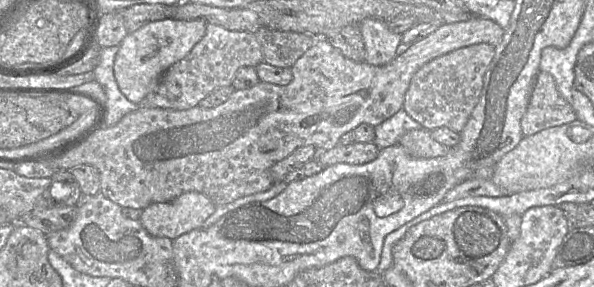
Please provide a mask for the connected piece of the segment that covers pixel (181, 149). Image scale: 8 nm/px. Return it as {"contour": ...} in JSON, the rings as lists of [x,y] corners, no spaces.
{"contour":[[[472,16],[466,21],[444,23],[422,40],[410,45],[406,52],[395,57],[391,62],[383,66],[374,66],[366,63],[365,61],[355,62],[342,55],[342,53],[333,47],[326,38],[321,38],[312,47],[310,47],[309,50],[307,50],[290,68],[292,70],[293,79],[288,85],[280,86],[259,81],[259,83],[249,89],[235,90],[224,103],[213,108],[202,108],[197,105],[187,110],[173,110],[139,106],[137,110],[126,114],[114,126],[104,127],[103,125],[77,145],[36,162],[46,163],[49,166],[52,166],[55,170],[72,170],[78,165],[92,165],[96,167],[100,173],[100,192],[121,207],[144,209],[152,203],[168,202],[178,197],[182,193],[189,191],[196,191],[206,195],[216,205],[228,204],[238,198],[268,190],[274,184],[274,180],[270,173],[271,167],[275,163],[288,157],[296,149],[308,145],[315,146],[319,151],[332,149],[338,145],[339,138],[343,134],[354,130],[360,124],[369,124],[375,127],[393,116],[396,112],[403,108],[405,94],[408,90],[413,75],[429,61],[451,51],[477,43],[488,43],[496,47],[502,40],[504,30],[505,29],[503,29],[493,20],[479,16]]]}

